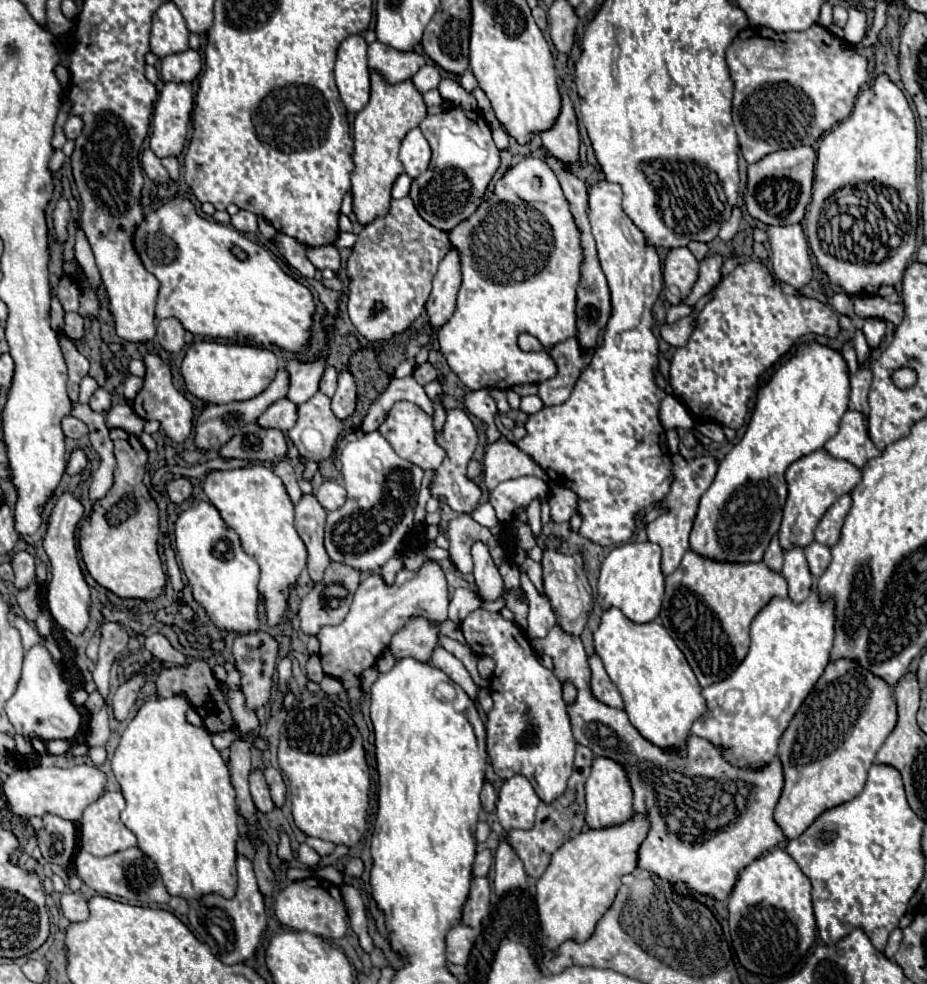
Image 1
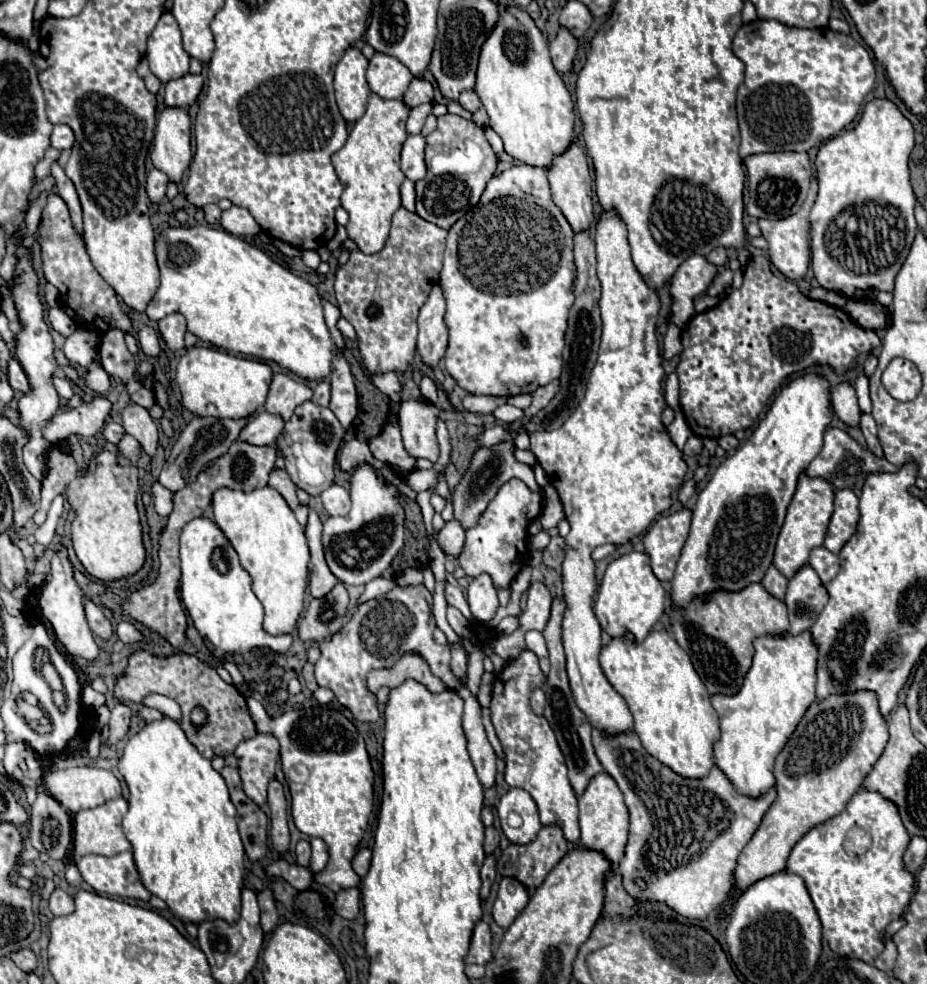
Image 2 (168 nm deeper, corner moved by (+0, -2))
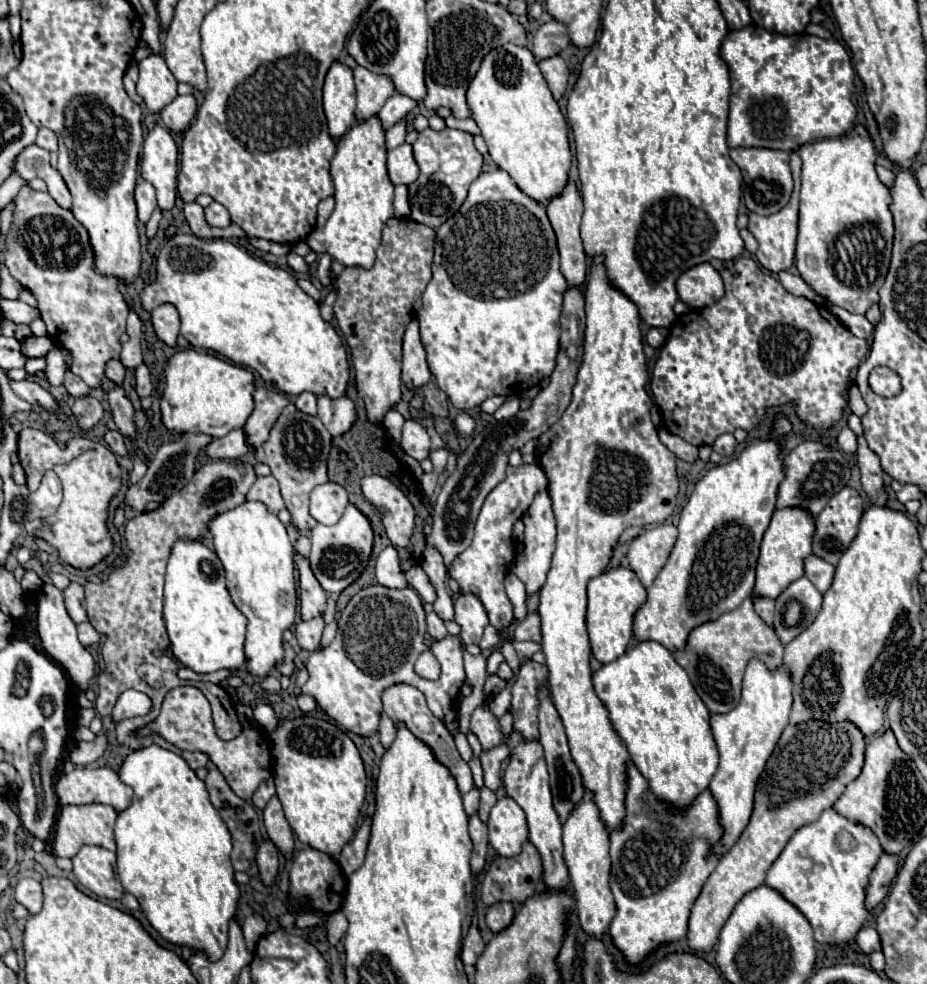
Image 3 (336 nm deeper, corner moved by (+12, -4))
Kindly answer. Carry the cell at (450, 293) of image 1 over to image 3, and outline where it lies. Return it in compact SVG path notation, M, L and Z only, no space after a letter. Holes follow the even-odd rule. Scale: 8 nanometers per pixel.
M413 319L407 325L407 331L403 335L403 383L409 389L423 387L431 379L431 371L427 367L427 355L425 347L419 335L419 321Z

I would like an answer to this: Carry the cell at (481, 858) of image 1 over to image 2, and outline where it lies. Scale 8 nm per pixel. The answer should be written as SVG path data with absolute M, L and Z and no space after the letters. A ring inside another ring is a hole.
M491 825L485 829L485 853L493 853L499 847L499 831Z

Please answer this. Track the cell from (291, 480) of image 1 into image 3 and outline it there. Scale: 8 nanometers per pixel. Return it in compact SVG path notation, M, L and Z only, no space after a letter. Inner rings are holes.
M273 475L257 477L257 481L253 483L253 487L247 493L247 499L265 503L267 509L271 513L275 513L275 515L285 507L285 501L283 501L283 497L279 493L279 483L277 483L277 479Z

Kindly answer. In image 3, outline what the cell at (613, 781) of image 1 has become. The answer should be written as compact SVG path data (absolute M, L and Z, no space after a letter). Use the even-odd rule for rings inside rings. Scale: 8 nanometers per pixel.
M585 791L583 799L575 805L569 819L563 823L563 857L569 869L573 893L577 899L577 917L581 921L581 929L587 935L599 937L609 927L615 915L615 901L609 891L609 829L601 819L599 807L593 799L593 793Z

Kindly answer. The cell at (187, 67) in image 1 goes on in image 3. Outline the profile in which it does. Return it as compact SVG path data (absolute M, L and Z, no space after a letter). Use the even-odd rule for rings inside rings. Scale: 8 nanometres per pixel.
M177 95L165 109L161 109L161 121L171 131L185 131L197 113L197 101L193 95Z

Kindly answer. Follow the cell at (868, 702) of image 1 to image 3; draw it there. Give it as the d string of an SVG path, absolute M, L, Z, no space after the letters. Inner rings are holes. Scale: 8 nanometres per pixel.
M803 721L785 727L759 777L755 809L749 825L741 833L739 841L717 863L691 909L687 933L691 949L711 951L735 903L751 889L765 883L769 867L797 829L817 821L827 807L833 807L845 787L859 777L863 757L865 735L851 721Z

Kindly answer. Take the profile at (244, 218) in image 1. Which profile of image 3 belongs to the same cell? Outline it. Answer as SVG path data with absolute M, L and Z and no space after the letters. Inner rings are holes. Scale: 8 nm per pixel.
M215 201L209 207L205 207L205 219L213 227L229 227L231 225L229 211L221 203L215 203Z

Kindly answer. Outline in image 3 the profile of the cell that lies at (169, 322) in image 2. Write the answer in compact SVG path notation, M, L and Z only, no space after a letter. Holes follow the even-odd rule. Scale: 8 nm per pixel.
M161 305L155 311L151 311L151 323L157 333L157 337L169 345L175 347L177 335L179 335L179 313L173 305Z

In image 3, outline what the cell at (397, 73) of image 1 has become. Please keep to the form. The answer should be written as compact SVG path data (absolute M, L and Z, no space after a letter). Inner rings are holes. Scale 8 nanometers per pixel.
M355 67L355 87L357 87L357 119L367 119L377 115L383 103L395 93L391 77L373 73L365 67Z

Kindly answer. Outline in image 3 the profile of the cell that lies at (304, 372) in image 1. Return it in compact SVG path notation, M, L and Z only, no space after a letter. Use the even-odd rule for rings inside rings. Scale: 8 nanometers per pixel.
M255 389L253 393L255 399L255 411L251 413L251 417L245 423L245 433L247 433L247 443L251 447L259 447L261 443L267 441L271 427L275 425L279 413L283 411L283 407L287 407L291 401L287 395L279 393L279 391L271 391L271 389Z

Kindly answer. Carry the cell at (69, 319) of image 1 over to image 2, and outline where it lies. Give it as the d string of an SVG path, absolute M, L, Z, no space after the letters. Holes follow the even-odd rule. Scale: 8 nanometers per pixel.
M51 307L49 311L47 311L47 317L49 317L49 323L51 323L51 327L57 331L57 333L61 333L61 335L71 335L77 327L75 327L75 323L73 323L73 319L69 319L59 307Z

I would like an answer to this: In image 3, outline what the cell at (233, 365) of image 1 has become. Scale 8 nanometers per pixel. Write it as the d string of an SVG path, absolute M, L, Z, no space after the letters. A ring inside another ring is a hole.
M195 349L177 351L165 367L165 393L161 399L161 419L171 433L207 433L223 437L245 425L253 413L253 373L231 365L215 355Z

